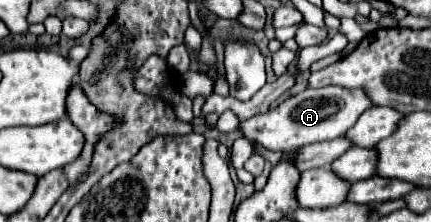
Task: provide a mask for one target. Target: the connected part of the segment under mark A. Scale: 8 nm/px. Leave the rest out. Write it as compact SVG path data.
M321 87L321 89L305 89L299 95L285 99L275 109L269 109L263 115L255 115L243 121L239 127L249 141L257 141L269 151L295 151L307 143L329 141L341 137L359 115L371 107L371 101L363 91L345 91L343 87Z

